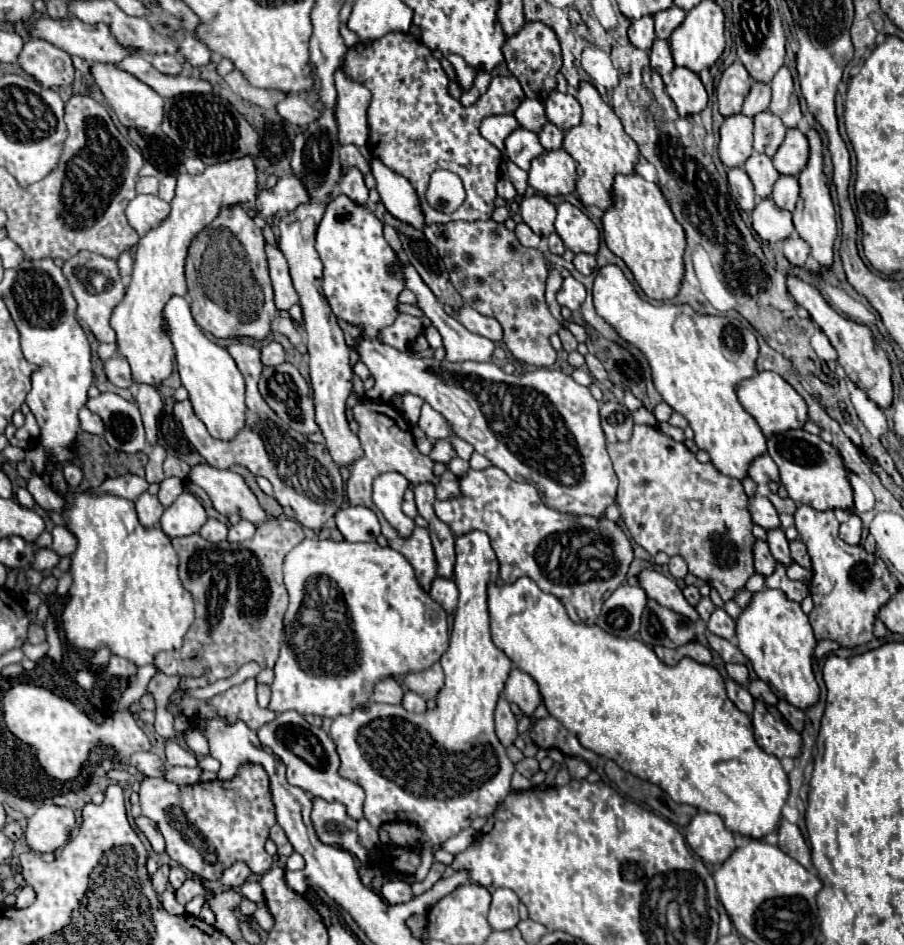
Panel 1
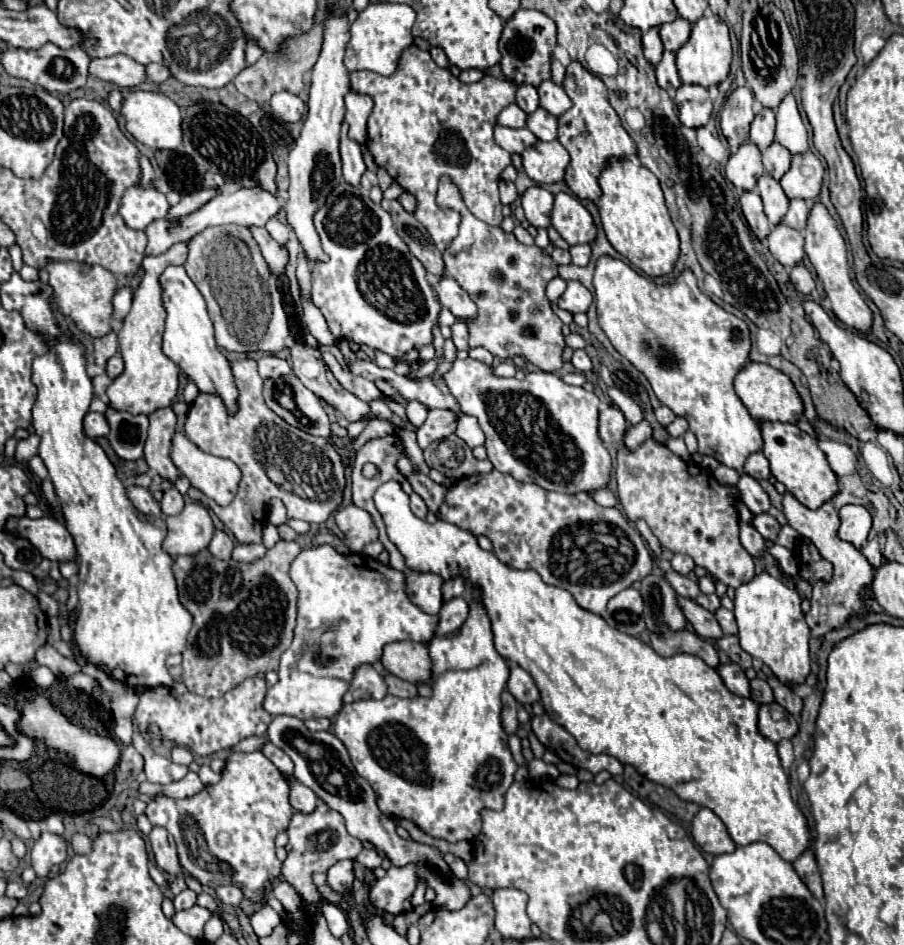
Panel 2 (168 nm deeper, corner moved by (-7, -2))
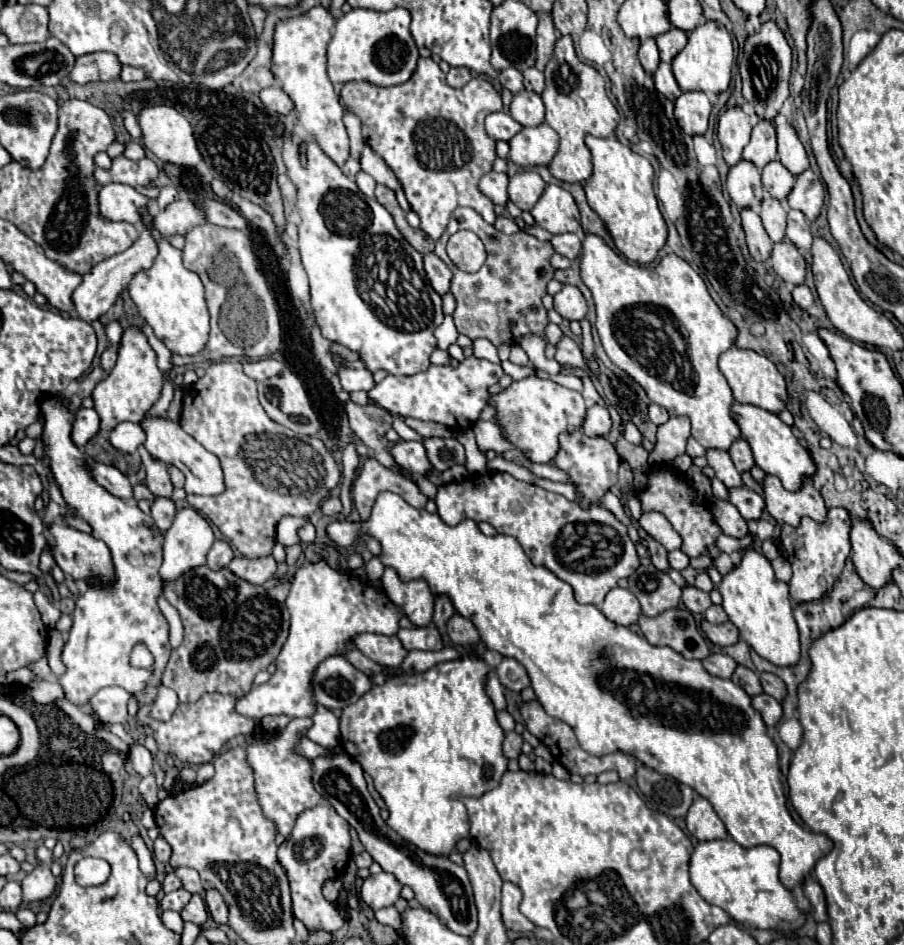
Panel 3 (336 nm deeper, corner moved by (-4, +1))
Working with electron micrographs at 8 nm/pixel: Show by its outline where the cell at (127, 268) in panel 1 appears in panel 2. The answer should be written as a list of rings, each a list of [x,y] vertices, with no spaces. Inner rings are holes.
[[[130,287],[120,289],[120,291],[114,295],[112,305],[114,305],[112,319],[114,319],[114,321],[122,321],[122,319],[128,315],[130,305],[132,305],[132,289],[130,289]]]

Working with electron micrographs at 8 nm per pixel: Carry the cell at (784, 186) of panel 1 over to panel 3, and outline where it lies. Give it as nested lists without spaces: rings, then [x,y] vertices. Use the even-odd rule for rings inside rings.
[[[789,210],[789,216],[787,216],[787,238],[797,248],[809,250],[811,240],[813,240],[813,234],[811,234],[811,228],[809,228],[809,220],[805,220],[805,214],[803,212]]]

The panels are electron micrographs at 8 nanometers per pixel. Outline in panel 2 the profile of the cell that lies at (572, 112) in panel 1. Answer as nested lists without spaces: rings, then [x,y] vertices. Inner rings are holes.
[[[542,81],[538,85],[538,95],[540,95],[540,107],[544,107],[556,117],[568,111],[568,107],[572,107],[572,101],[568,99],[566,91],[552,81]]]

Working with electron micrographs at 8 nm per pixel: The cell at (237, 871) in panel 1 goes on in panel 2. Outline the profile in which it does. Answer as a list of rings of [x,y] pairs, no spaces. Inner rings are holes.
[[[216,887],[216,895],[224,905],[232,905],[232,907],[238,907],[244,897],[238,887]]]

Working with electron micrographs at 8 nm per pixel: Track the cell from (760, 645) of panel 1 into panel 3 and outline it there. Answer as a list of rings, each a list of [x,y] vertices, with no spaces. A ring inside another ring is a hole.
[[[747,550],[737,566],[723,576],[719,584],[723,596],[723,608],[729,620],[737,626],[741,640],[745,640],[761,658],[777,666],[797,664],[801,658],[797,622],[793,620],[793,610],[789,602],[787,584],[777,580],[769,560],[755,550]]]

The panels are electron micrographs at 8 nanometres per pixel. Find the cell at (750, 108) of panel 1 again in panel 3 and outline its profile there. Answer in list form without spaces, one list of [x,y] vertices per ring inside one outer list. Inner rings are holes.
[[[759,120],[759,124],[753,128],[751,142],[743,150],[743,158],[751,160],[757,168],[763,168],[771,160],[777,160],[775,128],[771,120]]]

